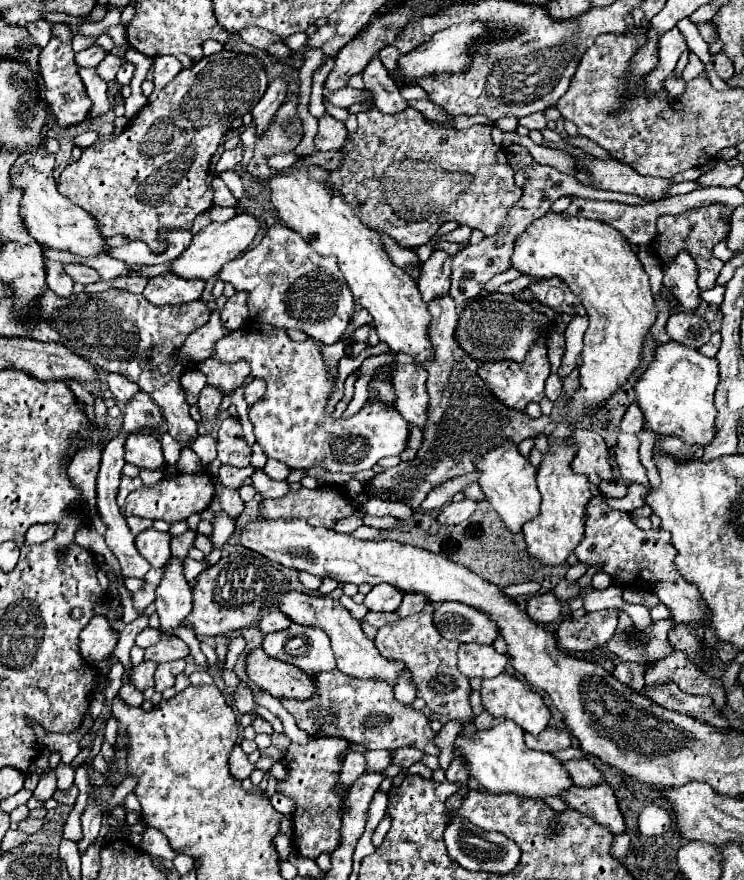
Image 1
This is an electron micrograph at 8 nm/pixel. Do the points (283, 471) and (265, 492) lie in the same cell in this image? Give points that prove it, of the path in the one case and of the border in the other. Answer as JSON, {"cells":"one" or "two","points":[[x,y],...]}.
{"cells":"two","points":[[263,469],[263,471],[267,474],[267,476],[269,476],[269,478],[281,479],[282,481],[286,481]]}

